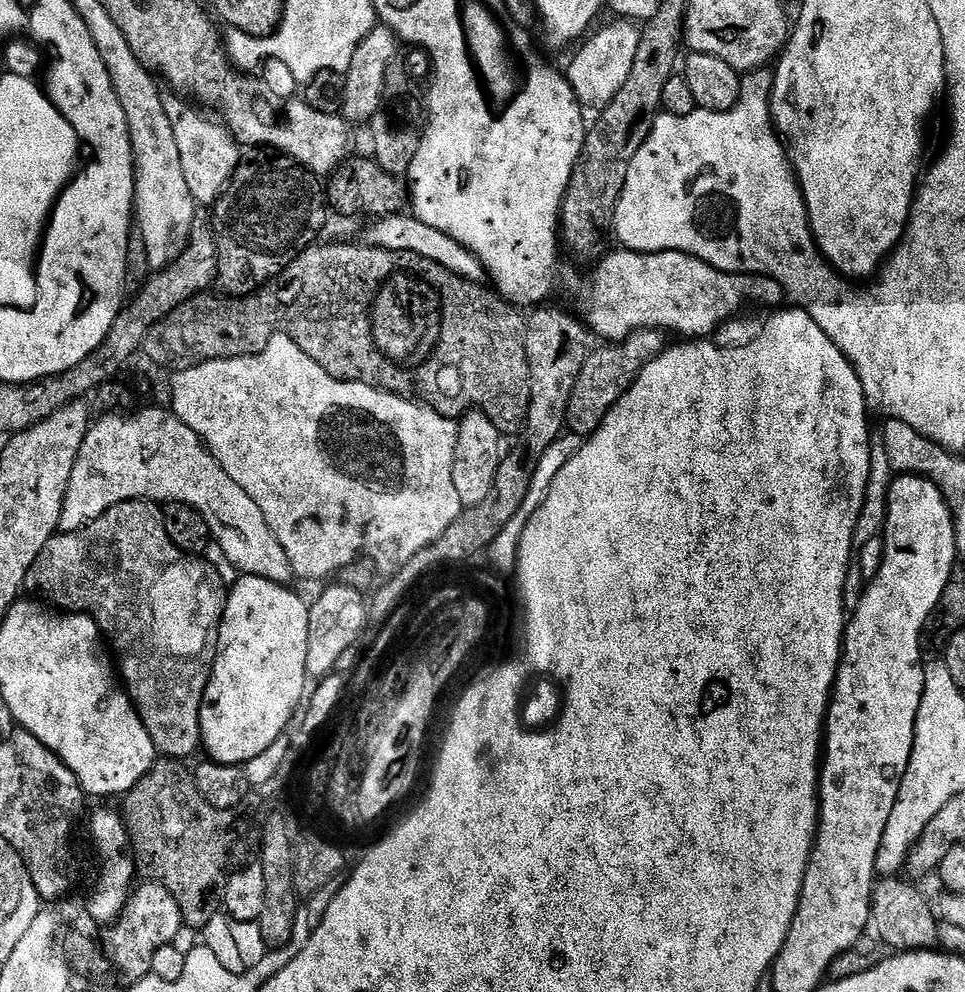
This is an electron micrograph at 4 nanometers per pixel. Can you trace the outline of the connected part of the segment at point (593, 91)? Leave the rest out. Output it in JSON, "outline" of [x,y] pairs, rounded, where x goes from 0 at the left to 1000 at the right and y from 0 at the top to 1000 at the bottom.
{"outline":[[[651,22],[644,24],[647,24],[644,28],[634,24],[631,28],[624,29],[623,32],[615,31],[600,45],[602,48],[598,50],[593,66],[590,67],[589,73],[587,72],[587,80],[593,86],[593,93],[602,106],[609,108],[610,105],[611,108],[621,110],[623,107],[631,105],[653,75],[655,59],[659,53],[657,32],[655,36],[656,25]]]}

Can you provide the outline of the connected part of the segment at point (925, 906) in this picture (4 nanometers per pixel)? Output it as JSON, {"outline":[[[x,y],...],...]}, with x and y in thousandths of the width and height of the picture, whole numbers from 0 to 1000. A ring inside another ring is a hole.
{"outline":[[[916,885],[909,891],[902,901],[902,914],[899,927],[896,934],[896,945],[906,950],[914,948],[921,957],[927,959],[963,959],[969,957],[972,951],[973,927],[970,926],[964,907],[960,907],[956,901],[947,893],[933,889],[931,885]]]}

